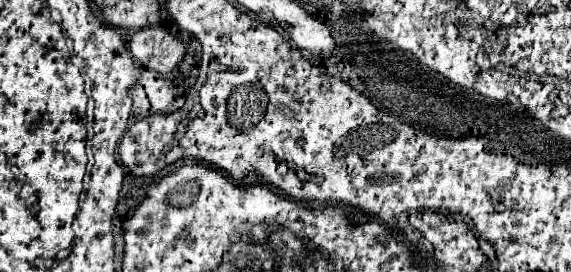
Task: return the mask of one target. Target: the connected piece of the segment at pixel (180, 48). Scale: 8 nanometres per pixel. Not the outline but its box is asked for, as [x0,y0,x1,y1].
[129,25,185,75]

